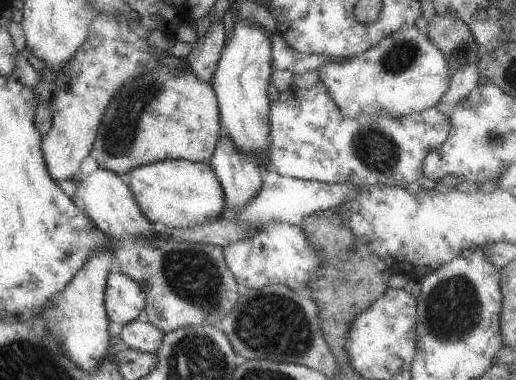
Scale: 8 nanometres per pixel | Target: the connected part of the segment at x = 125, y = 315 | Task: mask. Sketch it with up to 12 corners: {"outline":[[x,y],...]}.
{"outline":[[109,273],[103,308],[108,321],[132,321],[144,305],[140,286]]}

